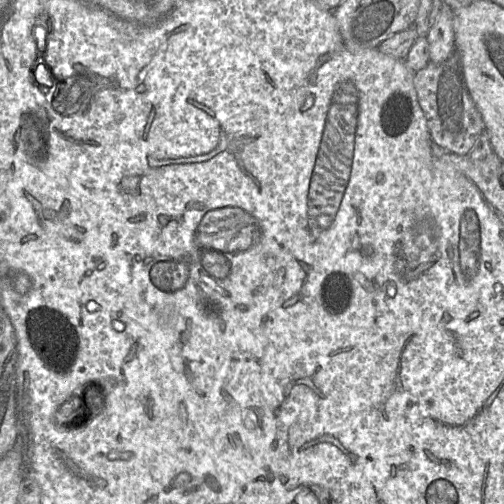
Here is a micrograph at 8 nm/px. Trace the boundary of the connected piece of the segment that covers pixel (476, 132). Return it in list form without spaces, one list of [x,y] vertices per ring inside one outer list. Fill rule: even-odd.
[[[454,49],[445,61],[428,62],[414,73],[413,83],[432,141],[444,150],[468,155],[485,125],[466,87],[459,53]]]

